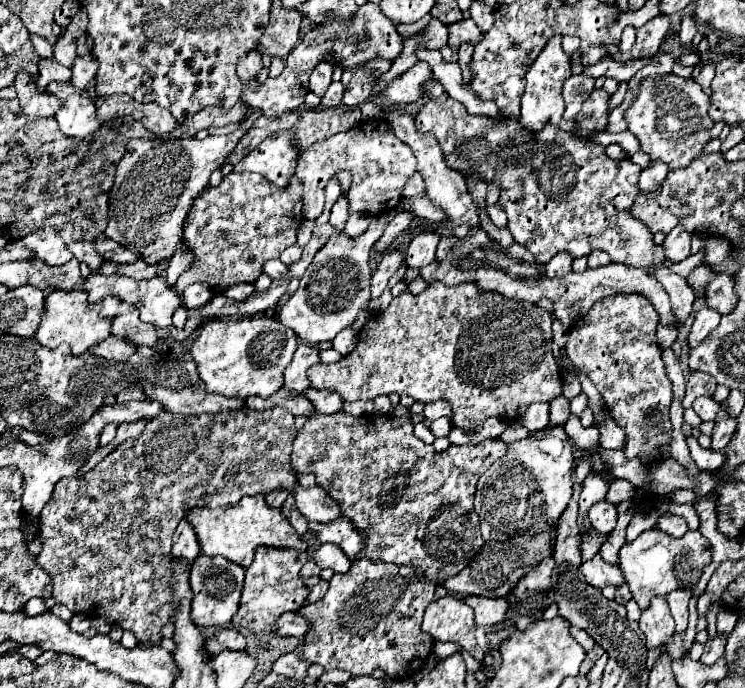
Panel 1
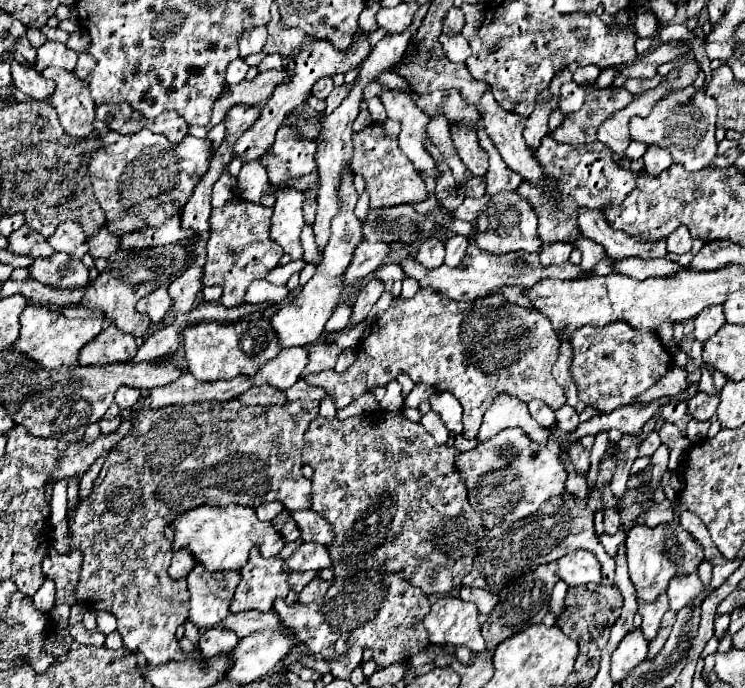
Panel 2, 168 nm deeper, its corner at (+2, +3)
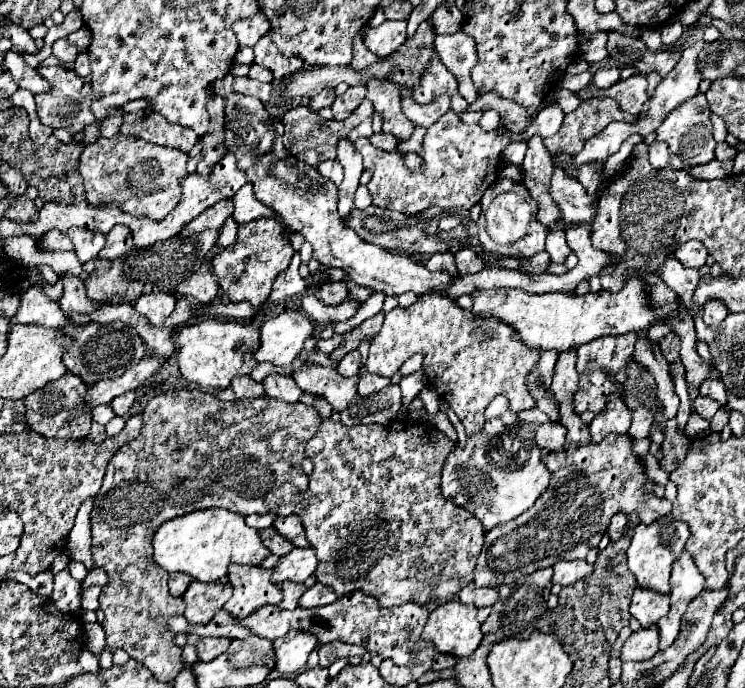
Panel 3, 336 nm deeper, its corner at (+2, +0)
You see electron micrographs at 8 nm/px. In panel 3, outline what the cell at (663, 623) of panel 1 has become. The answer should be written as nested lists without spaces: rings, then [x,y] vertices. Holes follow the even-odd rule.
[[[634,590],[632,602],[630,602],[630,614],[644,626],[656,624],[664,614],[670,610],[670,598],[668,594],[656,594],[654,590]]]

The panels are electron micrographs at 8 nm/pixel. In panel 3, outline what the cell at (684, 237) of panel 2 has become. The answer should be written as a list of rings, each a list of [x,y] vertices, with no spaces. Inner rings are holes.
[[[690,240],[682,246],[678,246],[678,250],[674,252],[674,258],[678,258],[682,262],[682,266],[686,268],[696,268],[700,270],[704,264],[706,264],[706,248],[702,242],[696,242],[696,240]]]

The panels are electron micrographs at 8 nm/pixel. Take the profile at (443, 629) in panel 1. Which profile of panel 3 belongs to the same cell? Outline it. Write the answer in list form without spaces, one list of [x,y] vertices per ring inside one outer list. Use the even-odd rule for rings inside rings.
[[[446,602],[446,604],[440,604],[428,616],[428,622],[426,622],[424,630],[422,630],[422,638],[424,640],[430,640],[440,654],[452,654],[456,658],[472,656],[474,650],[480,646],[482,636],[484,634],[480,630],[480,622],[476,620],[476,606],[462,604],[462,602]]]

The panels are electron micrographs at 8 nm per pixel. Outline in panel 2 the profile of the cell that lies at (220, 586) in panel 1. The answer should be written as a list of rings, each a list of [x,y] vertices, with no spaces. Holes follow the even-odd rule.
[[[198,563],[190,571],[186,581],[190,591],[188,619],[194,625],[210,629],[226,619],[234,591],[240,583],[238,571],[208,571]]]

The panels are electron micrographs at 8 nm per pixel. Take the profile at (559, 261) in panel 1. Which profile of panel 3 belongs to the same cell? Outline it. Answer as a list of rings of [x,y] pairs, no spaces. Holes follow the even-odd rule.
[[[554,230],[548,232],[546,238],[546,252],[552,256],[552,262],[564,262],[566,256],[572,252],[570,246],[566,244],[566,232],[564,230]]]

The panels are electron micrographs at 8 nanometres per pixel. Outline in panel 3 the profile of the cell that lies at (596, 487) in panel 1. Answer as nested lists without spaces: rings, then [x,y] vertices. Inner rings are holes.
[[[610,394],[604,410],[596,414],[596,418],[590,424],[590,434],[596,444],[600,444],[608,434],[626,434],[632,424],[632,412],[624,404],[622,396]]]

